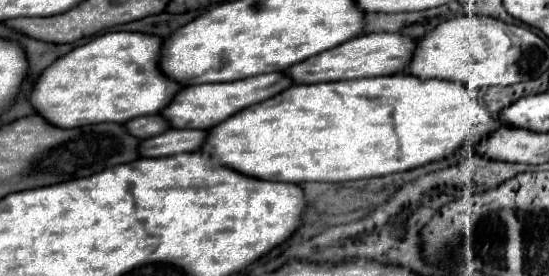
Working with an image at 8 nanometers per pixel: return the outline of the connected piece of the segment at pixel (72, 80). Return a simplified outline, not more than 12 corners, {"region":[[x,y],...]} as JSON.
{"region":[[105,33],[43,71],[57,127],[161,113],[159,35]]}

